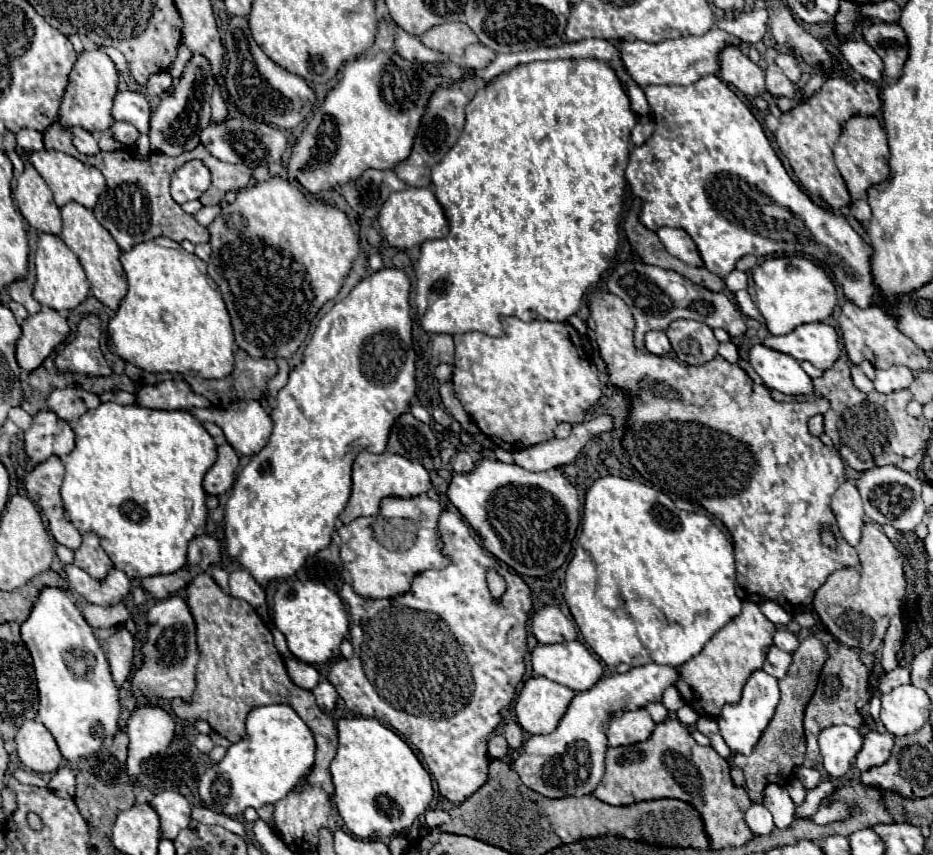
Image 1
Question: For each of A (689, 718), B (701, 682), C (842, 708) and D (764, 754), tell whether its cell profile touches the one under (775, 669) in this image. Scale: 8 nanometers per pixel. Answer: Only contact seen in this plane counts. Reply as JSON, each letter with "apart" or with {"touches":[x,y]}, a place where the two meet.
{"A":"apart","B":{"touches":[766,656]},"C":"apart","D":{"touches":[787,669]}}

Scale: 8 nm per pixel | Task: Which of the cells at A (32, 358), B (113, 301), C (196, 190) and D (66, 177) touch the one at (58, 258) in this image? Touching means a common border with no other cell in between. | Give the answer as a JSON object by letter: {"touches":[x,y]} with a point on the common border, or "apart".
{"A":{"touches":[53,309]},"B":{"touches":[78,261]},"C":"apart","D":"apart"}

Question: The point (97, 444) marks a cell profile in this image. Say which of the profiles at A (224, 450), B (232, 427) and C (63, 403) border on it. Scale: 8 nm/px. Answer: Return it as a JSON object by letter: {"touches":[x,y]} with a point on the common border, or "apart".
{"A":{"touches":[208,470]},"B":{"touches":[196,416]},"C":{"touches":[85,411]}}

